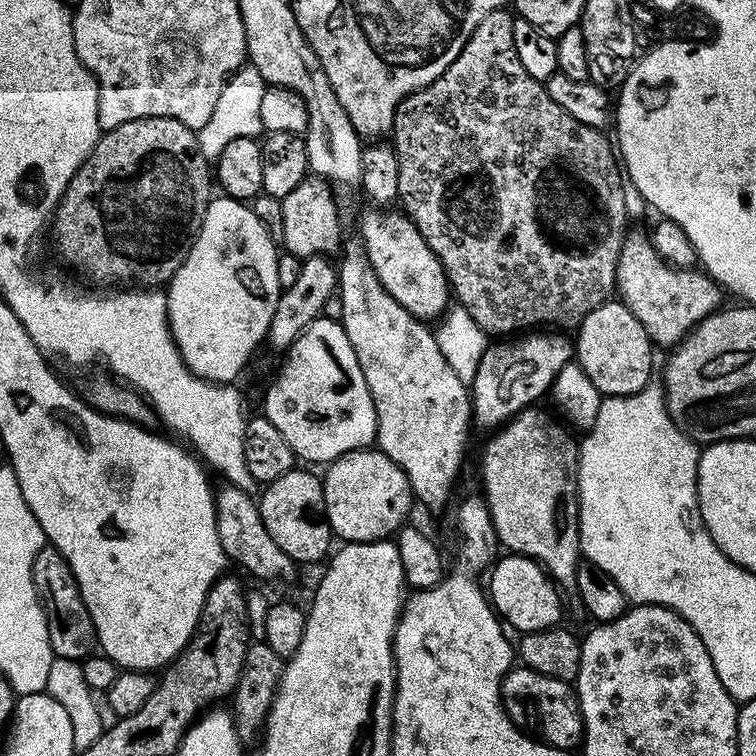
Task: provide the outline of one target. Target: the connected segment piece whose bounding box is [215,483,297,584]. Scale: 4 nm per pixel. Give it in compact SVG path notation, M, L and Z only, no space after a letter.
M225 483L224 489L215 493L216 525L222 542L222 550L229 561L237 560L246 571L260 580L277 580L280 584L288 584L296 576L297 565L270 538L266 526L260 517L259 503L251 491L235 488L233 484Z

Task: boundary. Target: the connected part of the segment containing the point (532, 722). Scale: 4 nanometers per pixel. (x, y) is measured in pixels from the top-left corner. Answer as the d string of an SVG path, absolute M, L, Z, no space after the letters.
M513 667L500 681L500 698L504 701L504 709L517 728L532 734L536 724L540 727L539 739L552 748L579 749L584 739L584 719L580 713L580 703L576 700L576 689L569 681L550 678L546 674L538 674L532 668Z

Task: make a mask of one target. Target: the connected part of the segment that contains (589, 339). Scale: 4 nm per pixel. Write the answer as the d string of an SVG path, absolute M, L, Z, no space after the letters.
M612 298L600 304L581 322L574 332L574 360L601 397L636 395L648 384L654 371L654 345L648 331L630 314L628 307Z

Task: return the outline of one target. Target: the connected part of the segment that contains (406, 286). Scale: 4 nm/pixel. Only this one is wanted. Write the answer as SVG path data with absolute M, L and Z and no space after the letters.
M372 211L374 212L361 214L358 236L368 255L370 266L374 268L374 274L378 276L390 298L394 298L394 302L398 302L419 320L432 322L432 319L435 321L443 317L450 304L448 279L434 250L426 246L426 238L422 238L412 219L404 215L403 211Z

